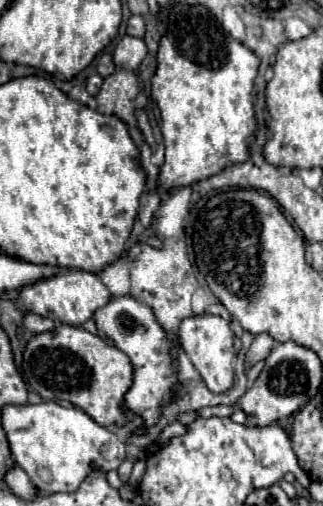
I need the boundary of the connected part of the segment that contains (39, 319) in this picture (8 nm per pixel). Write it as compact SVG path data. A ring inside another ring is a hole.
M26 313L24 315L24 325L32 331L32 333L44 333L46 329L54 329L54 321L36 313Z

